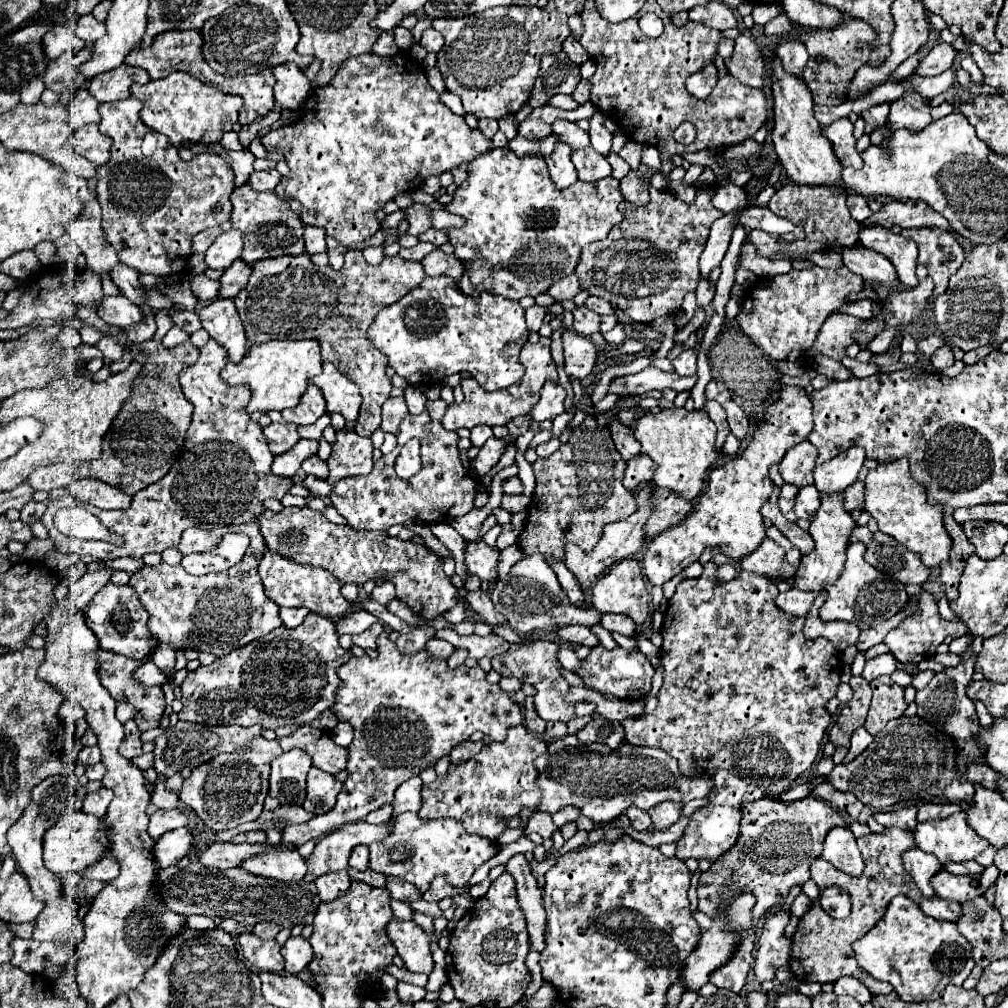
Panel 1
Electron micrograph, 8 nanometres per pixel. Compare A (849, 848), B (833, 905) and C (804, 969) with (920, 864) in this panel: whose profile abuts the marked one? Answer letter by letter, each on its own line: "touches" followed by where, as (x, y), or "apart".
A: apart
B: apart
C: touches (910, 875)

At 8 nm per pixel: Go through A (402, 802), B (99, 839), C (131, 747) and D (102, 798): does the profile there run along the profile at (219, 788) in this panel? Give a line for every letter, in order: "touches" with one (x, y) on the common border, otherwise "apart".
A: apart
B: apart
C: apart
D: apart

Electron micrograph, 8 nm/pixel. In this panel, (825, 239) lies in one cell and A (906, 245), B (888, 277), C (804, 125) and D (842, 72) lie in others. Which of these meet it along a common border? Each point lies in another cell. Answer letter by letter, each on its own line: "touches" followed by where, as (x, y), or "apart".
A: touches (858, 234)
B: touches (849, 246)
C: touches (814, 185)
D: apart

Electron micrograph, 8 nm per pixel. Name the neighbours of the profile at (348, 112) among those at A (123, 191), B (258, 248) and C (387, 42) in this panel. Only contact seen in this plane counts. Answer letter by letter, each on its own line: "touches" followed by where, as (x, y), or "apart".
A: apart
B: touches (279, 196)
C: touches (385, 55)

